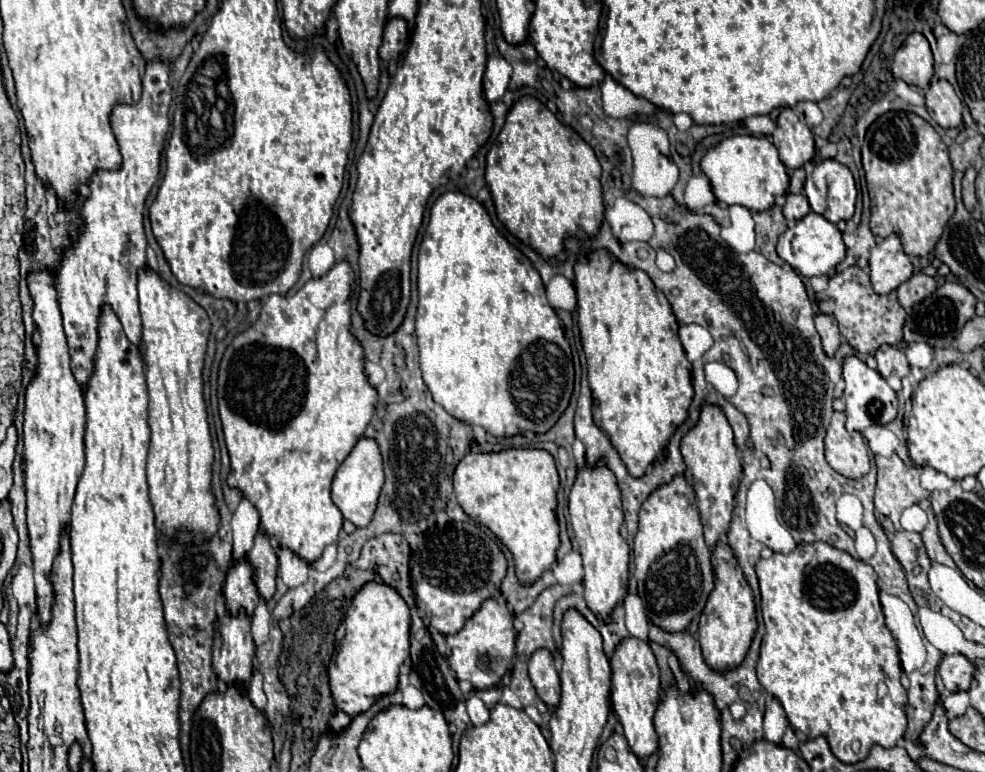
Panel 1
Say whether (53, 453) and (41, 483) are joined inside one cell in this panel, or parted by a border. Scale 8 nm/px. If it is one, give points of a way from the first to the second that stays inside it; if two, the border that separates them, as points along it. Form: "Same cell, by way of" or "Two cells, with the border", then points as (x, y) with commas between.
Same cell, by way of (46, 468)

